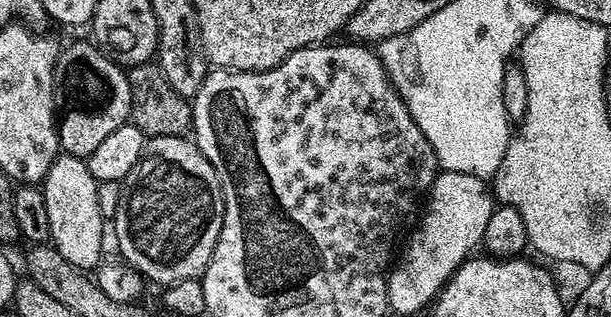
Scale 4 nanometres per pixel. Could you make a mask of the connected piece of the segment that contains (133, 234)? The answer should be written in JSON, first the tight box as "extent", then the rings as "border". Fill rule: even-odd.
{"extent":[113,137,223,287],"border":[[[148,137],[143,147],[143,157],[129,171],[121,183],[125,200],[117,203],[113,218],[115,241],[124,262],[132,265],[148,282],[156,281],[166,287],[185,279],[202,278],[209,267],[217,239],[223,226],[223,192],[214,167],[194,140],[182,137]]]}

